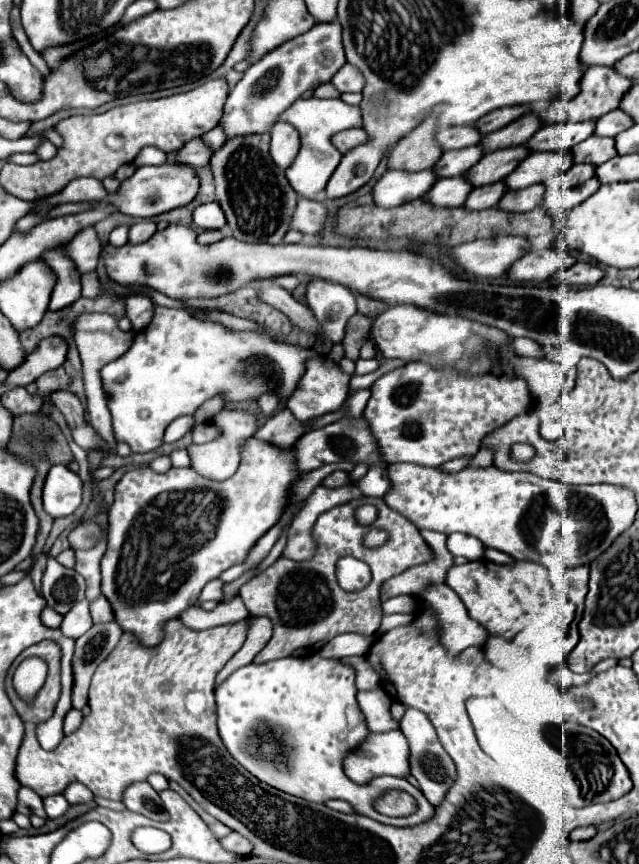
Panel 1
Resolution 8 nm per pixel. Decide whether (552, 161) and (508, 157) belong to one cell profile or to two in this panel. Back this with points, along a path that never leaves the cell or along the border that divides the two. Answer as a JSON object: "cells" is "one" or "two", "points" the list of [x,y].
{"cells":"two","points":[[504,181],[518,167],[518,164],[521,164],[522,160],[525,160],[531,154],[531,151]]}

